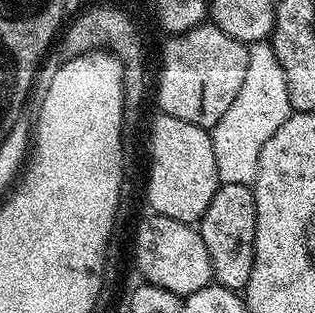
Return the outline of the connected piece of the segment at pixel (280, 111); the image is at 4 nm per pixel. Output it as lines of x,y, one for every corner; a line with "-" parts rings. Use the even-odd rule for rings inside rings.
271,44
263,49
264,54
249,53
246,77
242,80
242,88
238,88
238,96
234,96
234,104
230,104
222,120
218,120
218,124
210,130
216,177
223,184
247,186
251,183
256,177
262,144
266,144
266,140
270,140
270,136
274,136
274,132
278,132
278,128
282,128
294,112
282,64
278,64
278,56
274,56

